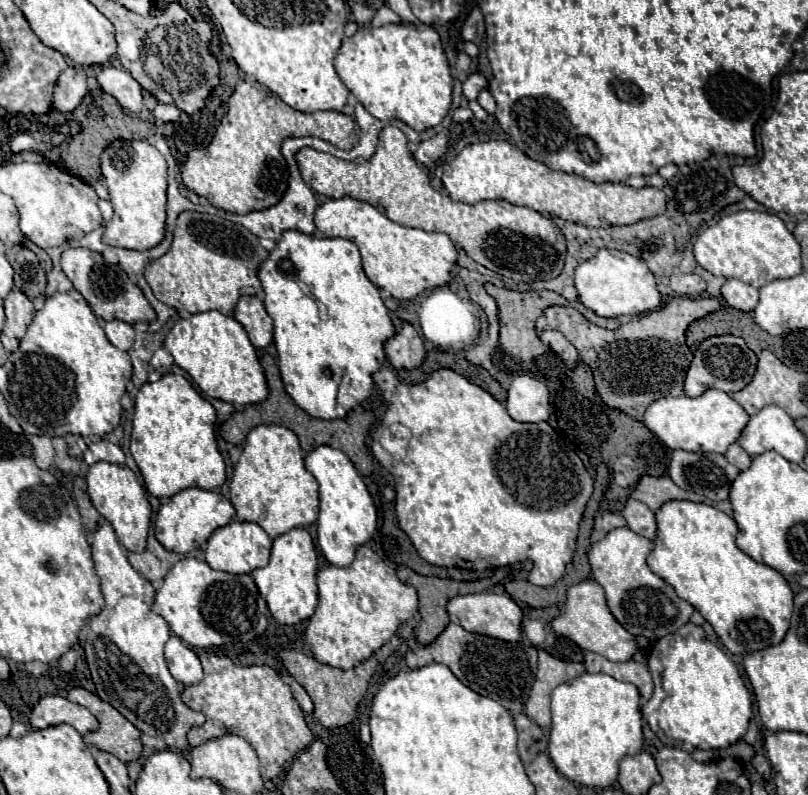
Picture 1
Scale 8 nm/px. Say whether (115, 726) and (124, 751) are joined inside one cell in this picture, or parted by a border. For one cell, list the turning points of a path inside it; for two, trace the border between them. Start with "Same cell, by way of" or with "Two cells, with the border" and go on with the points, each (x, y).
Same cell, by way of (118, 749)

